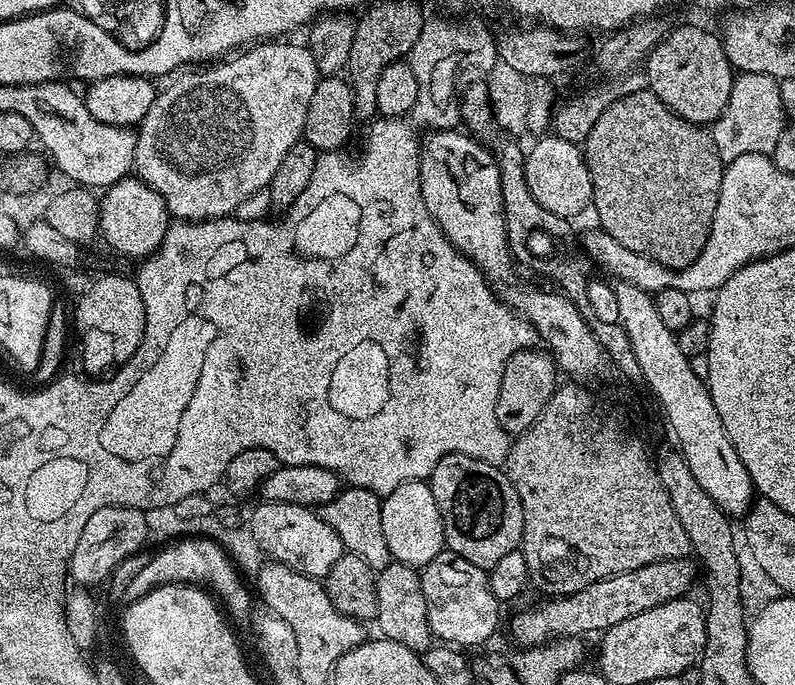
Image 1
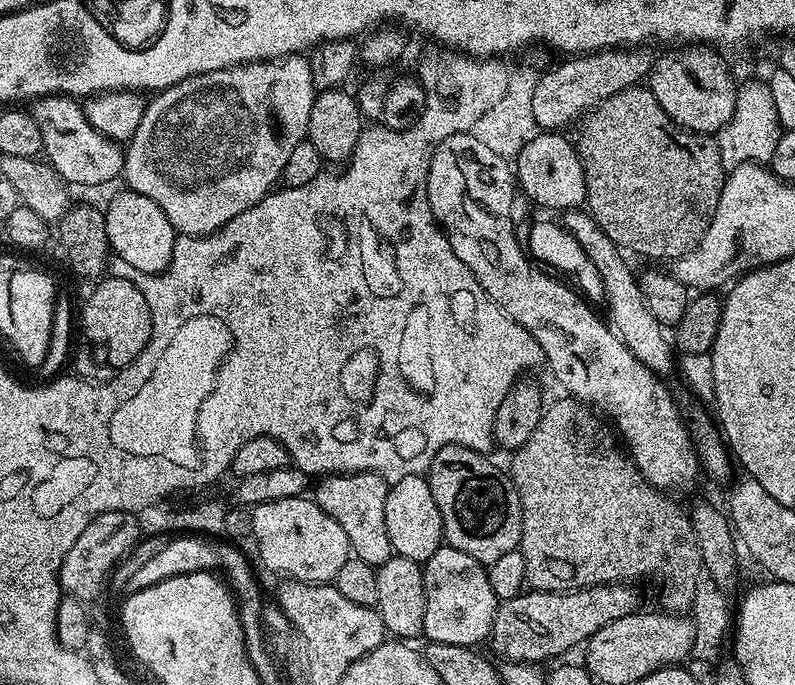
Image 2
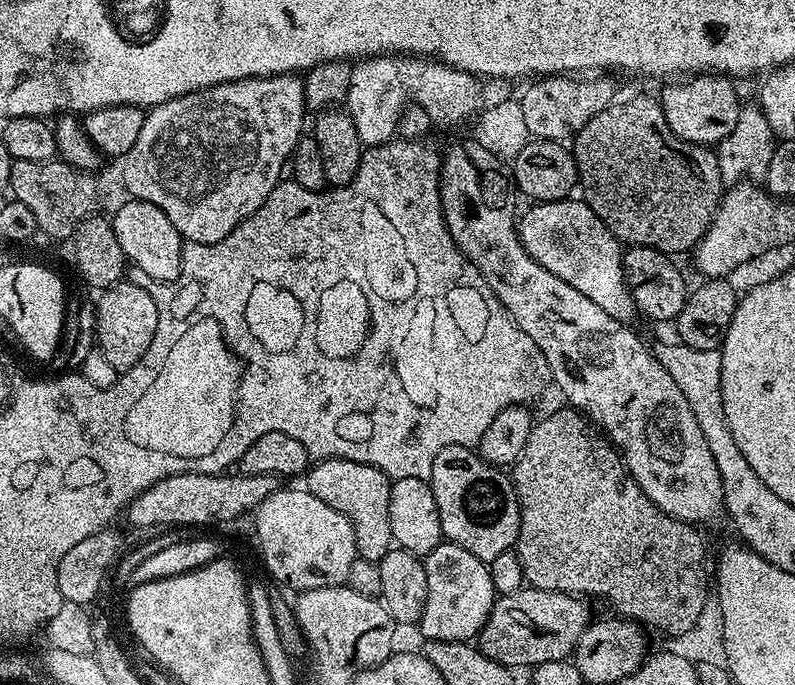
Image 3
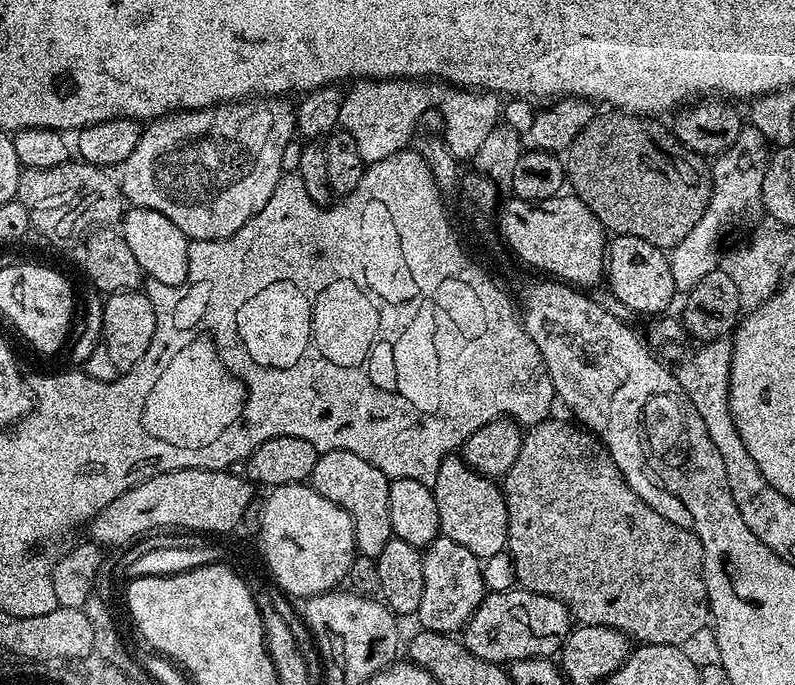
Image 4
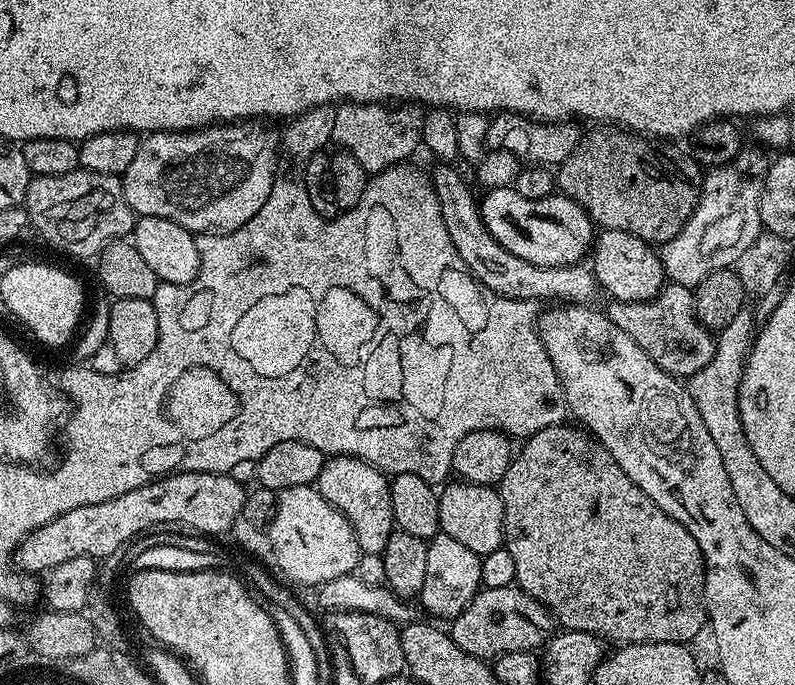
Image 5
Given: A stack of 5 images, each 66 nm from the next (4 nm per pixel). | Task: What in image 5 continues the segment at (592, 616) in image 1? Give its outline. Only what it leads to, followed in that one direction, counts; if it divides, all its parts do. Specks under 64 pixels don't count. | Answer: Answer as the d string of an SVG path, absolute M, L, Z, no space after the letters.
M515 585L480 589L470 606L451 621L448 630L460 649L483 660L494 660L502 654L537 651L551 639L553 632L554 618L548 608Z

